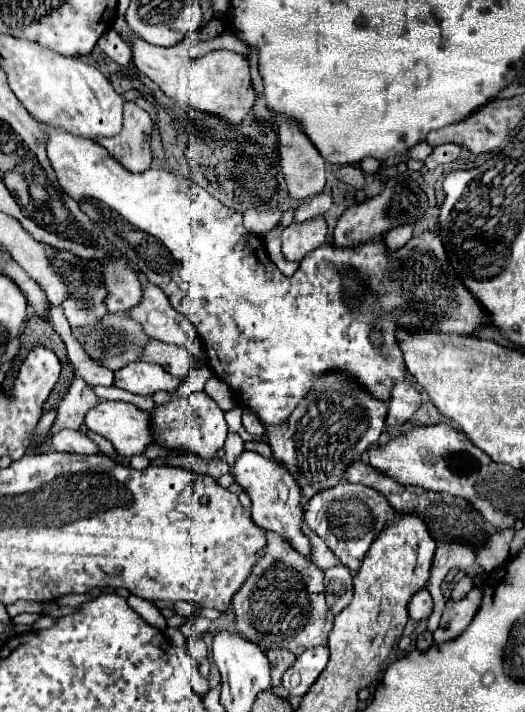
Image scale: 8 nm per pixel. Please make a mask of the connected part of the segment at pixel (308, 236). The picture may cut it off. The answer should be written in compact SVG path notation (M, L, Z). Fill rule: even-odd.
M323 217L307 219L303 223L291 223L281 233L281 253L287 261L301 261L307 253L321 247L327 235L327 223Z

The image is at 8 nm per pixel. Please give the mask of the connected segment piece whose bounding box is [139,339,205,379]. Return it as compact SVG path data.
M151 339L141 349L141 357L139 359L149 361L149 363L157 363L169 375L173 375L177 379L183 379L183 377L187 377L189 369L193 367L193 363L195 363L193 359L203 359L203 363L205 363L205 353L201 353L201 357L195 357L185 347Z

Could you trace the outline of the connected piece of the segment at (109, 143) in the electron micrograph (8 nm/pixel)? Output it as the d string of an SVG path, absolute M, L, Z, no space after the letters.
M133 101L125 103L123 109L123 129L119 137L109 137L103 141L97 141L103 145L109 155L123 165L129 173L143 173L147 167L151 167L151 133L153 133L153 123L147 111L139 109Z

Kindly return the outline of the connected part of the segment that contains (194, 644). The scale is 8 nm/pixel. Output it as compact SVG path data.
M199 639L199 641L191 641L191 643L187 645L187 653L189 653L191 657L195 657L195 659L203 659L203 657L209 655L209 649L207 649L207 645Z

